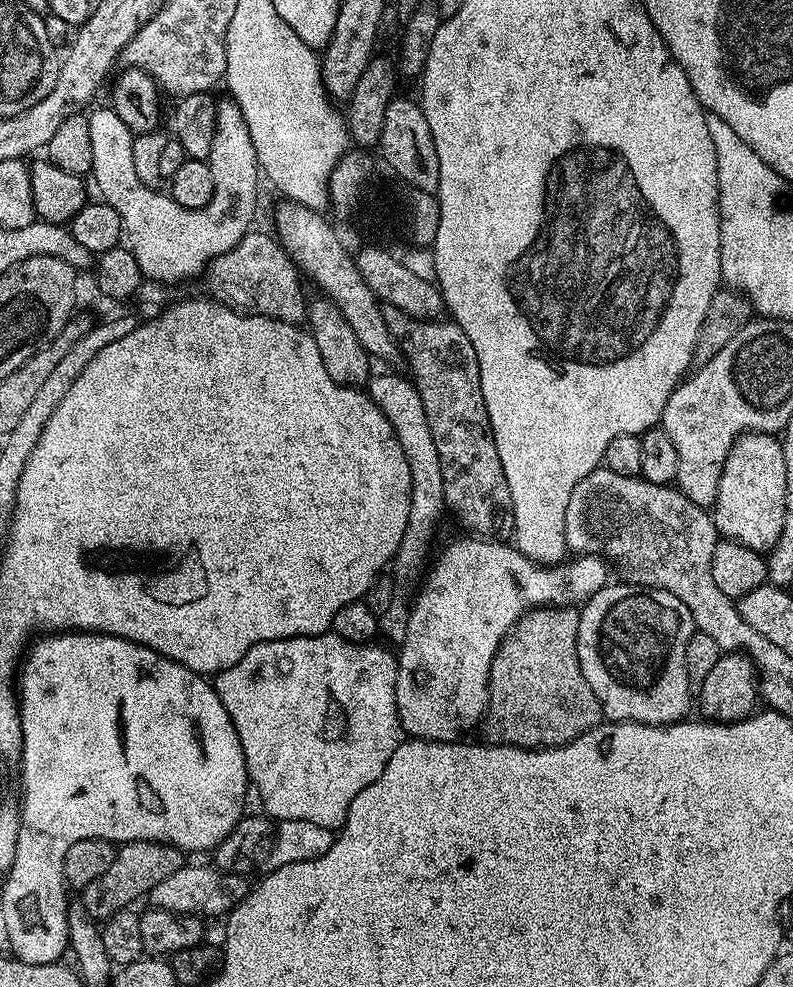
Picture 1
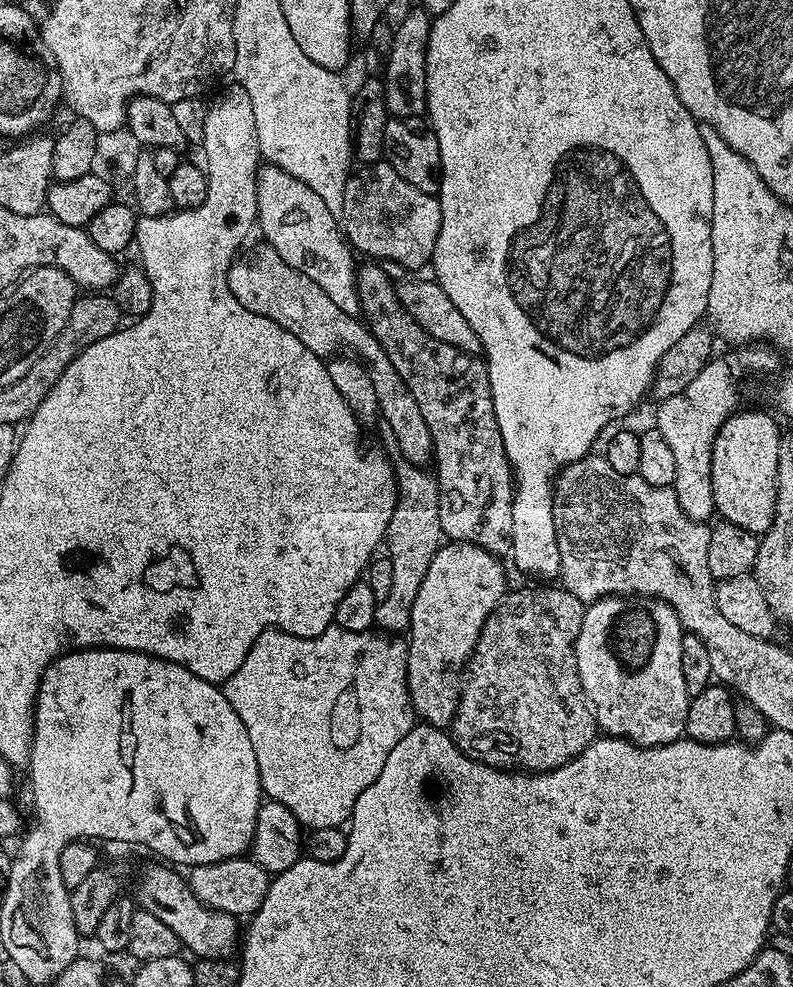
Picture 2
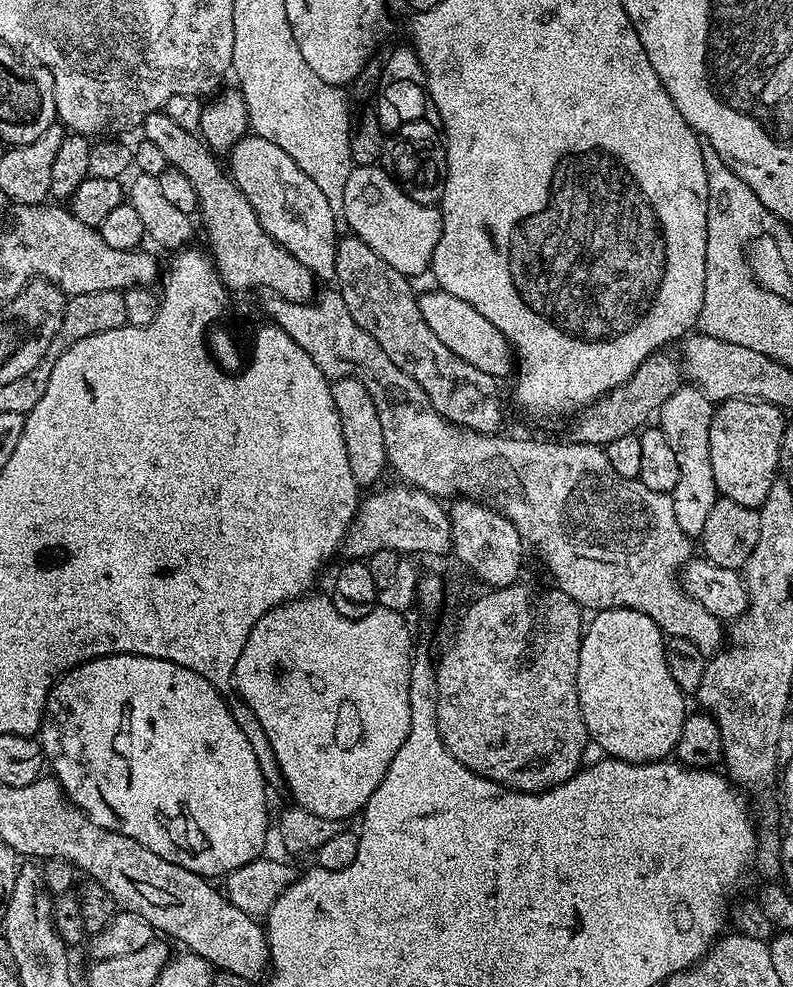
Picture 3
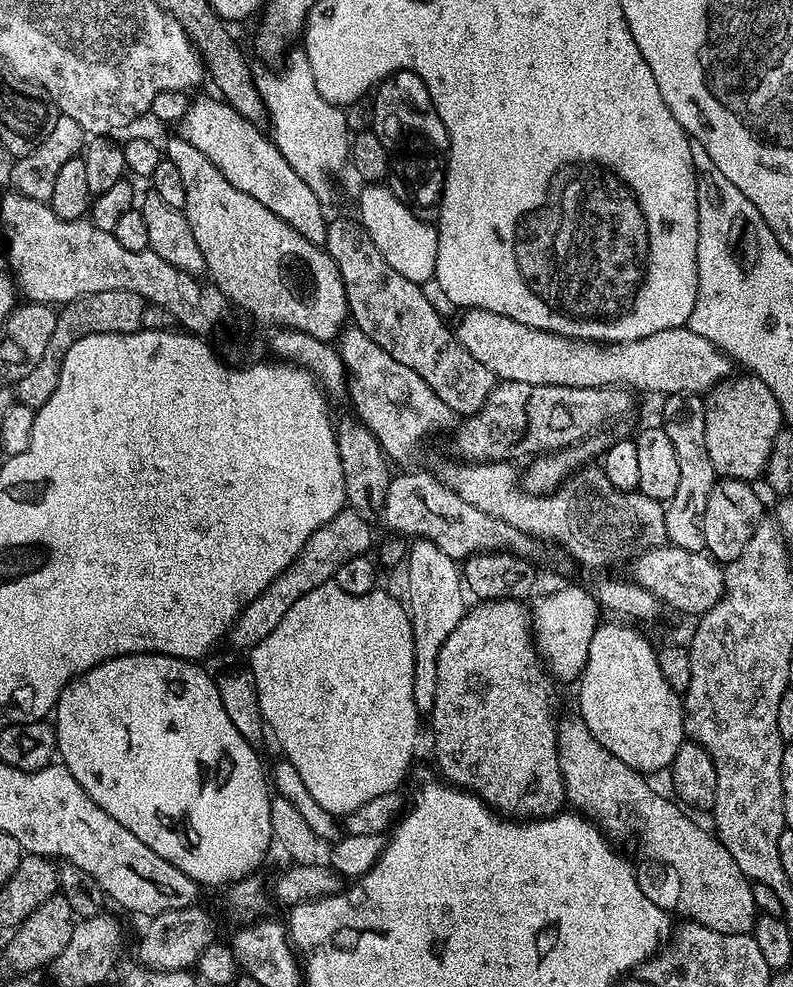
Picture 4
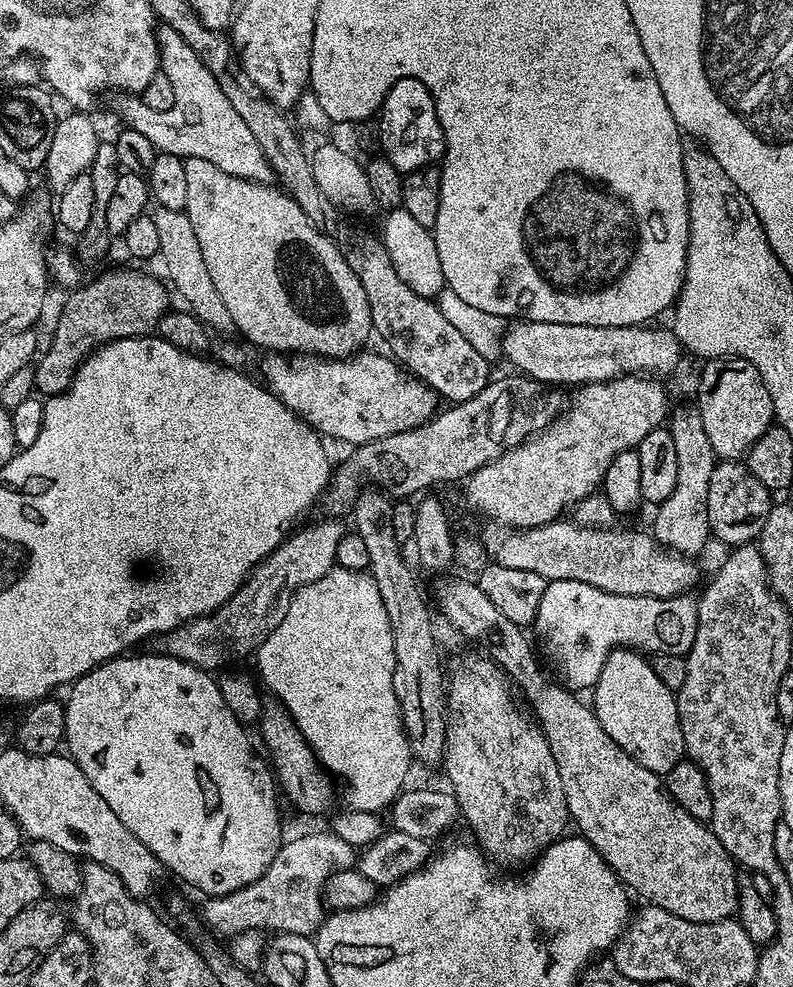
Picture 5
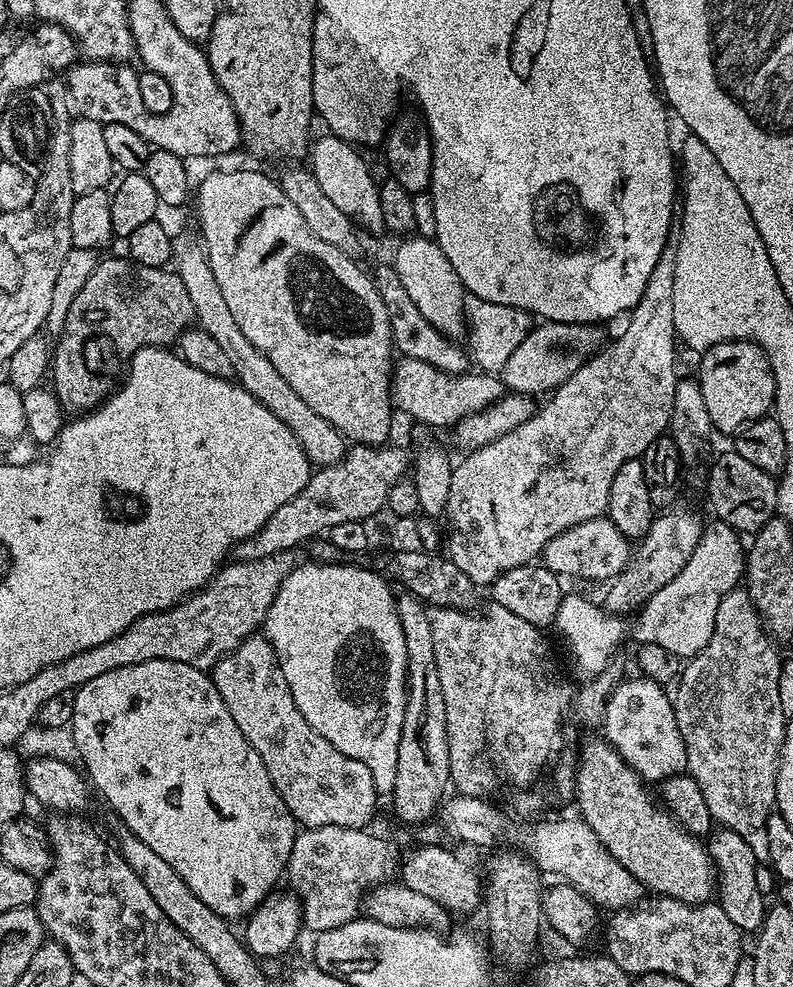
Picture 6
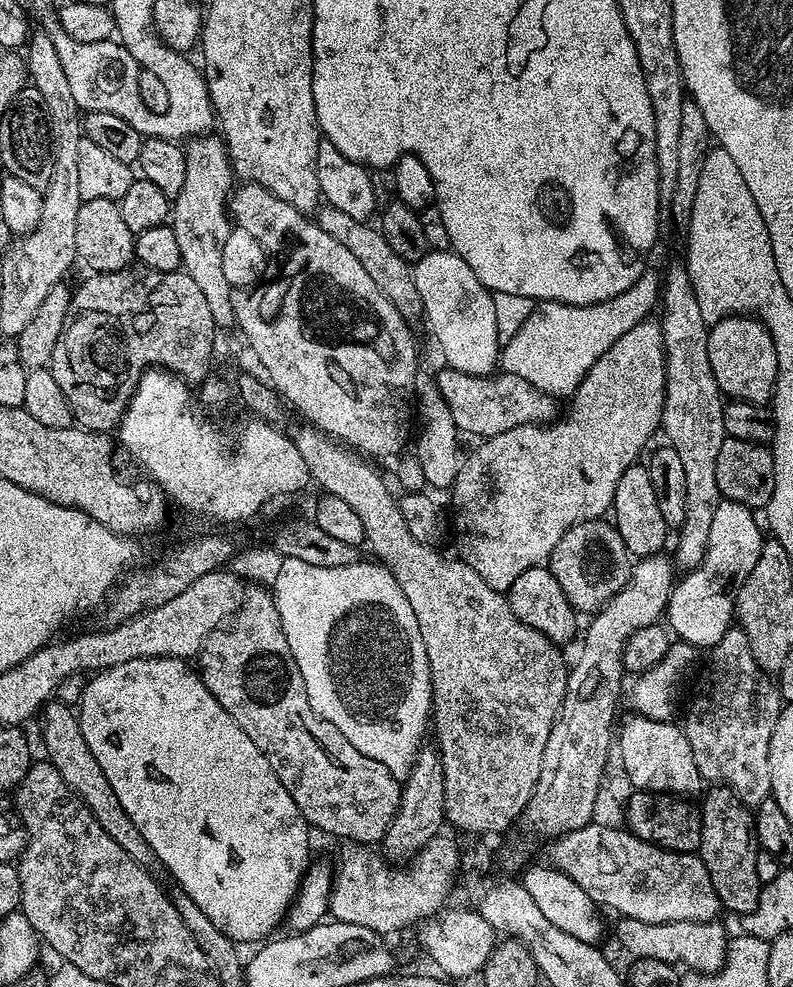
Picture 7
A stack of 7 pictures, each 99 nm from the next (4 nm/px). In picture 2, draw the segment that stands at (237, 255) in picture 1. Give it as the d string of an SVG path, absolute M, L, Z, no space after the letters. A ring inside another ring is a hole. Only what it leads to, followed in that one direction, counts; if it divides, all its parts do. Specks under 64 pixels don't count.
M267 242L260 245L249 254L245 260L237 259L228 268L228 285L230 294L246 306L254 314L262 314L262 318L270 318L270 322L278 322L282 330L290 330L306 350L321 358L333 354L356 358L362 361L370 374L370 382L374 382L374 394L378 394L380 403L379 415L384 416L396 444L400 447L399 455L410 463L427 465L433 459L432 439L426 422L422 422L422 410L418 410L418 402L414 402L414 394L410 394L408 383L403 376L394 370L386 350L374 338L363 319L346 314L329 298L324 291L306 274L294 270Z

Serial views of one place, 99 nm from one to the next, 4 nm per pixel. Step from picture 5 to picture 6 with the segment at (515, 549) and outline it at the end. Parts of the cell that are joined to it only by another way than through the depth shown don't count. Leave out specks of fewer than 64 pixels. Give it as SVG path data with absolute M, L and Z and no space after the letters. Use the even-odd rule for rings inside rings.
M604 516L582 522L551 540L544 547L542 563L555 576L567 578L577 576L580 580L604 580L611 582L620 575L630 559L630 542L614 526L614 522Z

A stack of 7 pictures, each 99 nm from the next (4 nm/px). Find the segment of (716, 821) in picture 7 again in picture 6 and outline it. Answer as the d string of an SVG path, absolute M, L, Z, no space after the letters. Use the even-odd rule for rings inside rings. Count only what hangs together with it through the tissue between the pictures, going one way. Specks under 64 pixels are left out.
M721 827L707 841L706 847L712 856L712 865L716 867L716 891L720 908L726 910L730 922L734 922L734 926L739 928L741 933L759 933L760 928L764 925L768 908L762 890L758 890L756 879L758 861L755 858L754 851L742 837L726 827Z

